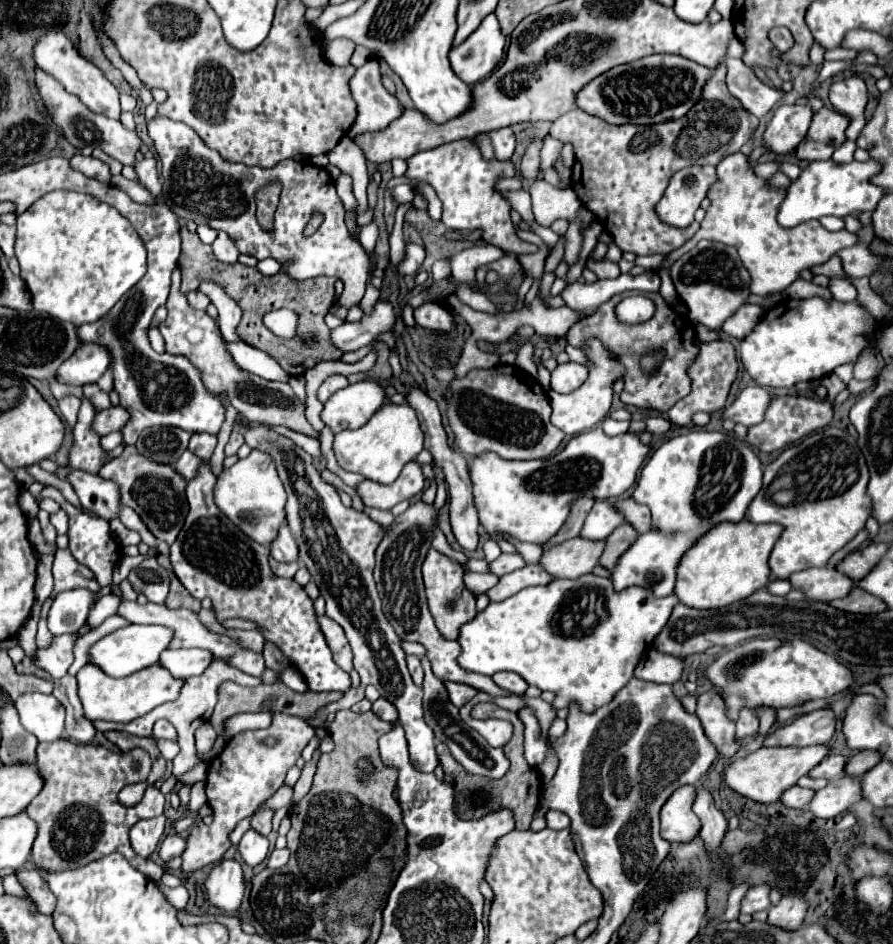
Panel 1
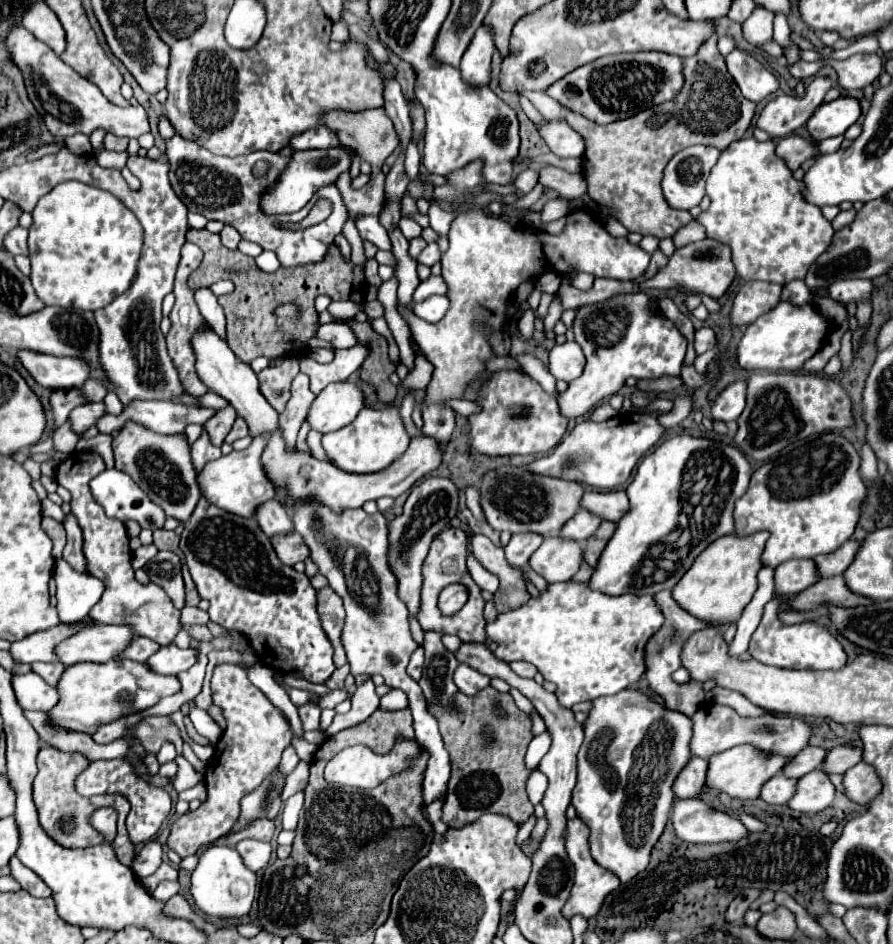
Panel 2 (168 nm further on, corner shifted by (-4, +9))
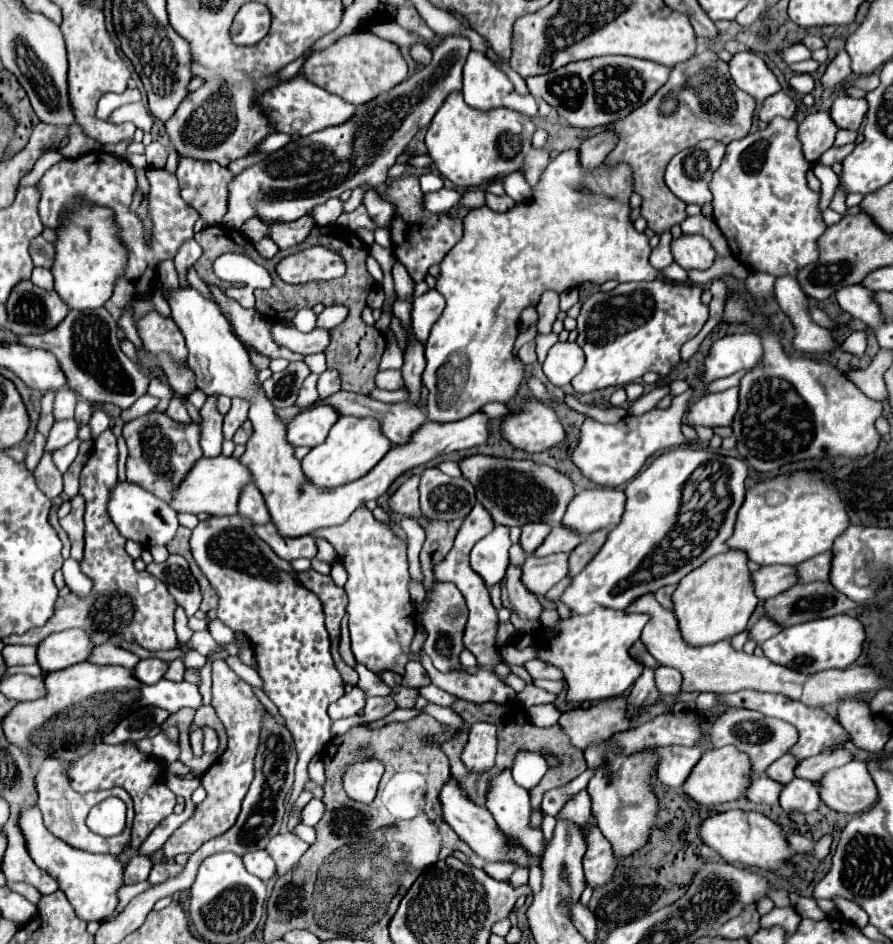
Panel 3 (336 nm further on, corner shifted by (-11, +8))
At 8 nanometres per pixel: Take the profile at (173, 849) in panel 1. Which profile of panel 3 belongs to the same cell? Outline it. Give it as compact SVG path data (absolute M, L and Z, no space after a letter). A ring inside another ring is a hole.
M142 855L132 857L124 869L124 883L130 885L130 883L146 881L150 869L152 869L152 861L148 857L142 857Z

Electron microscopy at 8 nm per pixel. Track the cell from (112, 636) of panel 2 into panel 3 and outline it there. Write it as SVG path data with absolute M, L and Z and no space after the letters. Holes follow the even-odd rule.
M66 629L50 633L46 639L42 639L36 647L36 659L44 673L58 671L76 665L80 661L86 661L92 647L94 645L90 643L86 631Z

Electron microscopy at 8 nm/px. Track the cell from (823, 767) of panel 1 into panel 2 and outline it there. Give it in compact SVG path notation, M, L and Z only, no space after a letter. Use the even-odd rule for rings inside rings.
M807 746L807 750L803 750L801 754L797 754L787 766L785 766L785 776L789 778L801 778L803 774L809 774L813 770L817 770L819 766L823 766L823 758L827 756L825 748L815 748L815 746Z

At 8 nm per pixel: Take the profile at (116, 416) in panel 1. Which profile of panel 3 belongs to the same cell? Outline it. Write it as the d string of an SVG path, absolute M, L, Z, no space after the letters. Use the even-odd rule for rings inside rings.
M66 419L66 421L58 421L52 425L48 437L46 437L46 447L44 451L56 451L64 445L68 445L74 437L78 435L78 425L74 419Z

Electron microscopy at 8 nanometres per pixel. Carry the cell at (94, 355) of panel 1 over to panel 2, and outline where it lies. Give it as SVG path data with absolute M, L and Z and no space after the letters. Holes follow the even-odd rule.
M19 350L17 356L41 386L53 390L81 388L91 374L91 366L81 358L57 358L31 350Z

